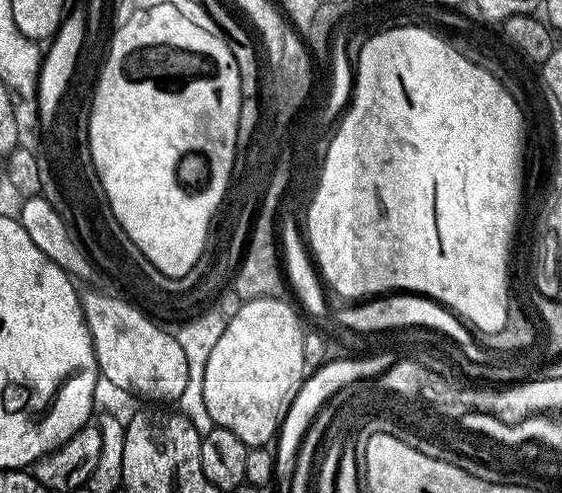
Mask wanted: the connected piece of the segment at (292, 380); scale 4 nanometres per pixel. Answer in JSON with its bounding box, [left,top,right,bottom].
[202,297,306,448]

